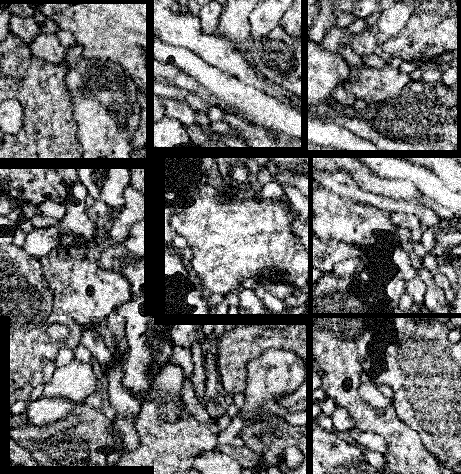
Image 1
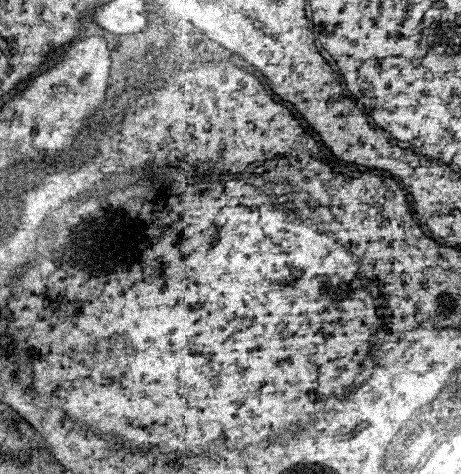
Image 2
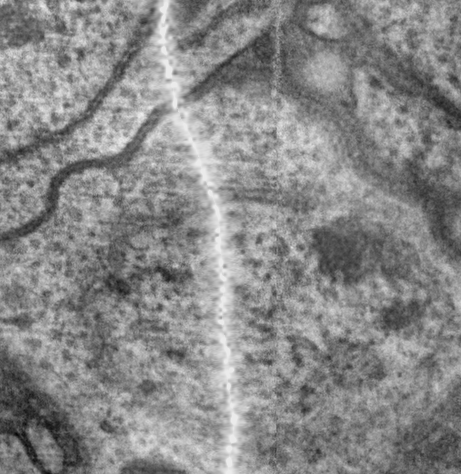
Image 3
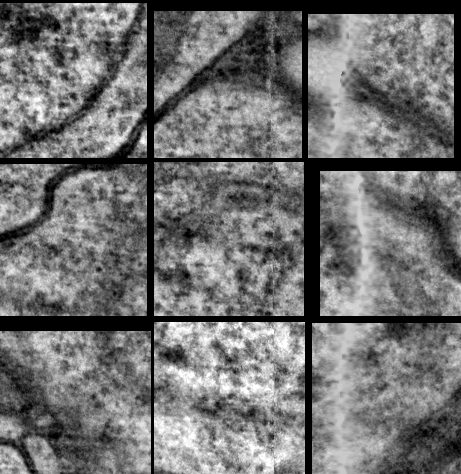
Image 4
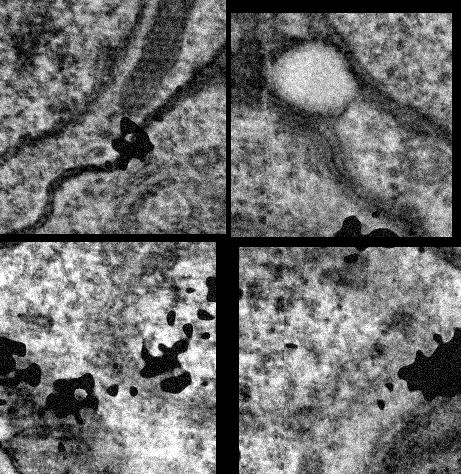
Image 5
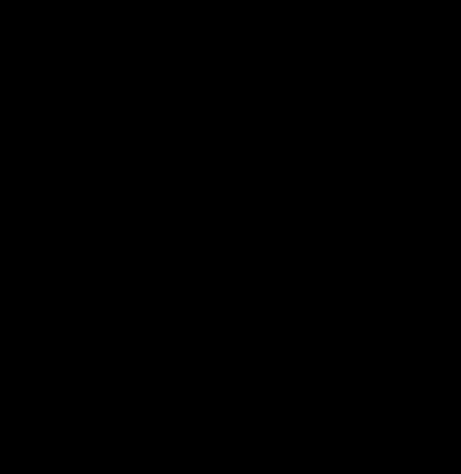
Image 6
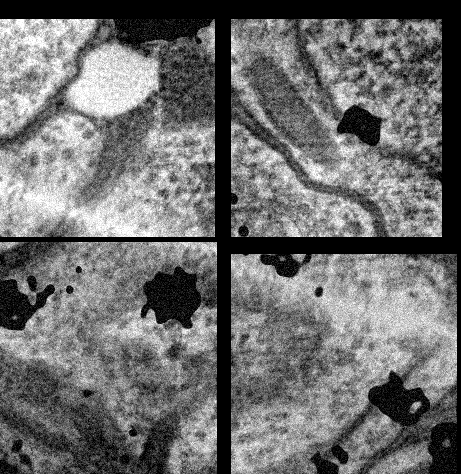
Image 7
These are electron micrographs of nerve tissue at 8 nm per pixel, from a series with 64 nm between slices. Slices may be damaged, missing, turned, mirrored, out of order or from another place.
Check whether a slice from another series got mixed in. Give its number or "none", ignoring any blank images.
1

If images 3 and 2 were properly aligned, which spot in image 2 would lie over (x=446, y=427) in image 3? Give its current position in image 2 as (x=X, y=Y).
(x=15, y=419)

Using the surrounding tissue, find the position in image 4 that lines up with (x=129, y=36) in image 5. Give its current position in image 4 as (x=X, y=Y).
(x=128, y=31)

